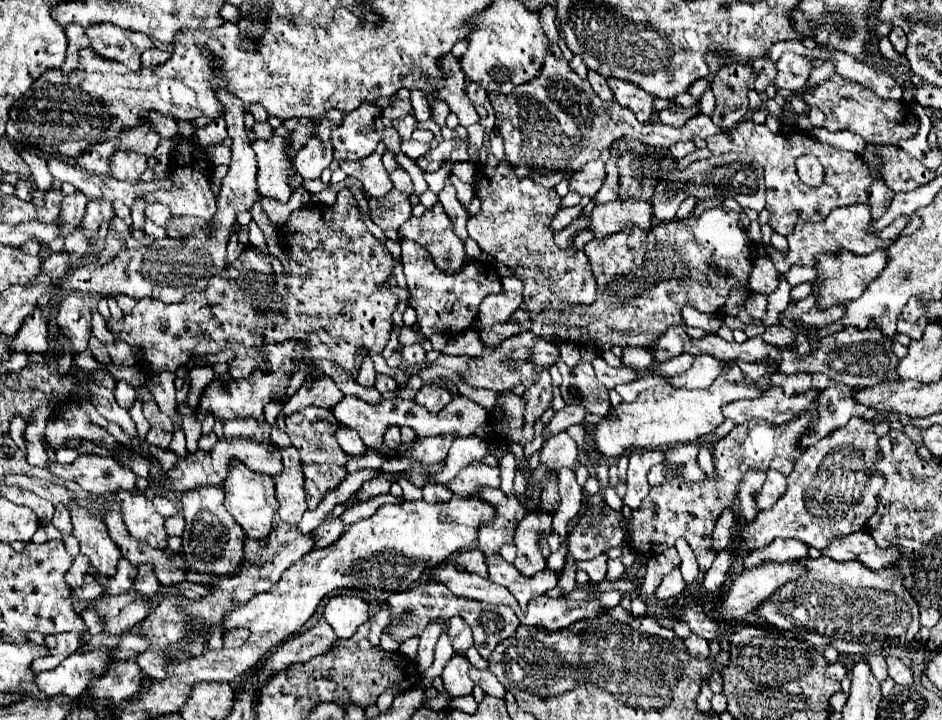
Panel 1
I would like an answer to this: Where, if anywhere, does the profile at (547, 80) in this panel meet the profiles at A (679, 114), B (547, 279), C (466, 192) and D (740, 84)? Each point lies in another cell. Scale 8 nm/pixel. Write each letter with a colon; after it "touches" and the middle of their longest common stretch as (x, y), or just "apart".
A: touches (680, 126)
B: touches (526, 176)
C: apart
D: touches (715, 123)

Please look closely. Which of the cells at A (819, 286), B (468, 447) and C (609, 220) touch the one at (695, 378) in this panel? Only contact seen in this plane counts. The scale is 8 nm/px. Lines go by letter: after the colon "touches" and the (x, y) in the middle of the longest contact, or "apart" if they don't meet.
A: apart
B: apart
C: apart

